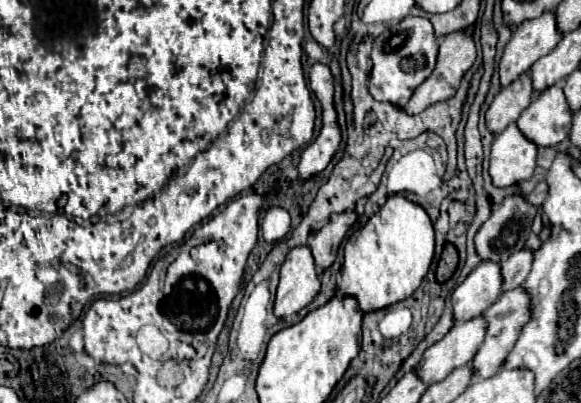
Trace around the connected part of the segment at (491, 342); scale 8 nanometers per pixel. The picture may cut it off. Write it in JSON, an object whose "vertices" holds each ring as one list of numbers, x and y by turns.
{"vertices":[[518,286,514,290,508,290,504,292,496,304,492,304,484,318,488,320,488,332,486,332,486,338,480,346,480,350,476,352,474,360,472,360,472,368,474,368,474,374,476,376,482,376,482,378,488,378,488,376,494,376,500,366,504,364,508,352,514,348,518,336,520,336,520,330,524,328,524,324,530,320,530,294,524,286]]}

